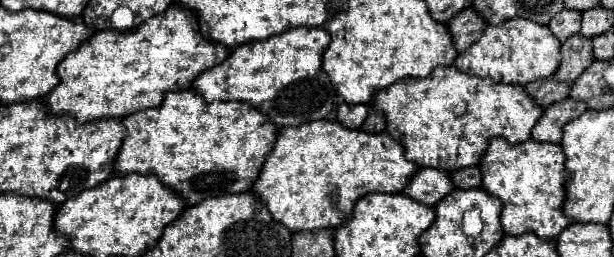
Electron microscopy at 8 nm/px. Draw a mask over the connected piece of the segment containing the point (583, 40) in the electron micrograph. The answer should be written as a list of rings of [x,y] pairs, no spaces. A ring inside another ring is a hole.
[[[573,35],[561,45],[561,65],[553,79],[573,83],[589,65],[593,63],[591,39],[583,35]]]

